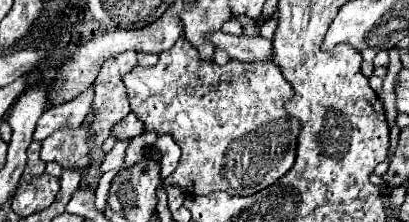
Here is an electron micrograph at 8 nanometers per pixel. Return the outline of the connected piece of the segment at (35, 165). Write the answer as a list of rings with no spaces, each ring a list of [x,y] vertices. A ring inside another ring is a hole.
[[[32,141],[28,147],[28,163],[24,167],[22,179],[28,183],[32,177],[42,175],[44,167],[46,167],[46,163],[40,159],[40,141]]]

